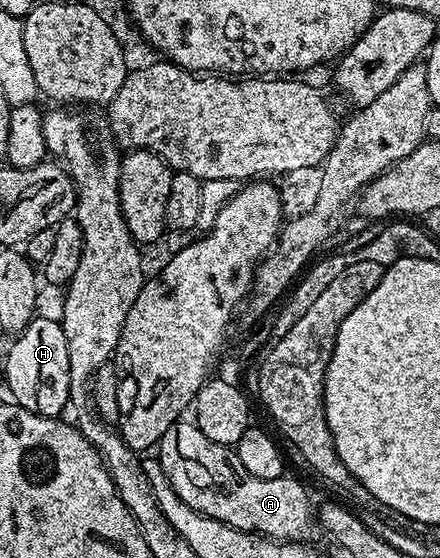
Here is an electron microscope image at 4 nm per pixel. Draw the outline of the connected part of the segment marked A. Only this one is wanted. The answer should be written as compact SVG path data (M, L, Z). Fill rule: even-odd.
M178 421L170 429L166 429L166 433L160 439L158 444L158 458L162 469L166 473L166 477L170 481L170 485L174 489L174 493L178 498L180 498L183 503L190 505L190 509L194 509L199 513L199 515L209 515L212 519L217 519L222 521L226 525L230 525L234 529L239 531L251 531L255 534L265 536L269 539L274 539L277 541L300 541L305 537L303 535L308 535L312 531L312 523L314 527L314 503L308 500L308 495L304 492L304 487L296 479L288 479L289 477L281 477L278 479L263 479L262 477L254 477L254 473L246 473L246 465L242 465L242 461L238 461L235 450L232 447L227 447L222 445L218 441L210 441L210 437L206 437L206 433L202 433L202 429L196 427L195 422L188 421Z

